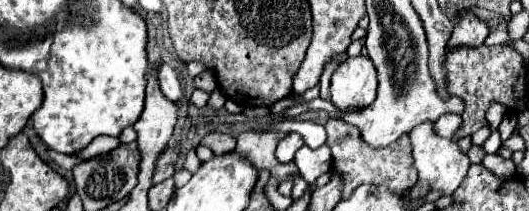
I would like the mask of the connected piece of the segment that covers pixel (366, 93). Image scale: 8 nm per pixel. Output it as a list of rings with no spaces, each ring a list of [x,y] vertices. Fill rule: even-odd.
[[[359,55],[351,57],[331,75],[331,101],[343,113],[351,107],[367,107],[377,95],[377,71],[371,59]]]

